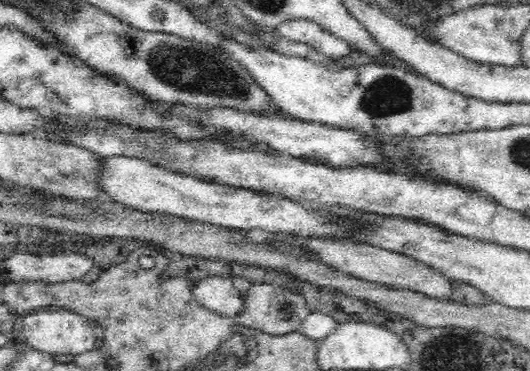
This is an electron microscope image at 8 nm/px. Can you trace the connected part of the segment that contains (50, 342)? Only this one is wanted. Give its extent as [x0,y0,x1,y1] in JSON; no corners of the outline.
[22,306,96,355]

